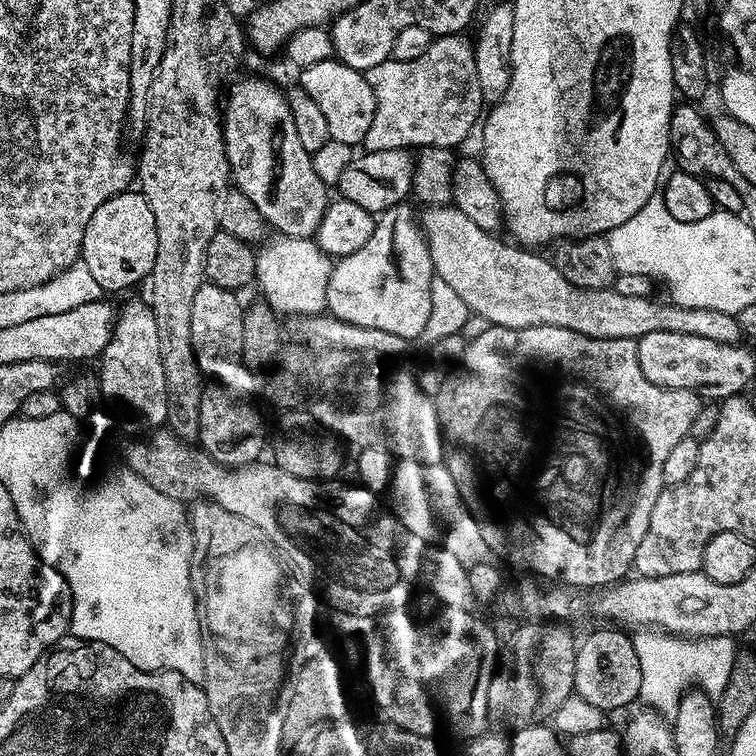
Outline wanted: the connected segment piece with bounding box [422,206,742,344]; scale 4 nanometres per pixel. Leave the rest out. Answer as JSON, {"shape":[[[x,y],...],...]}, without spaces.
{"shape":[[[432,206],[423,213],[424,239],[428,241],[432,271],[442,282],[446,282],[466,302],[473,317],[481,316],[489,325],[497,328],[529,328],[530,326],[562,326],[590,338],[626,338],[637,341],[651,332],[673,332],[674,334],[698,334],[702,338],[714,338],[714,342],[735,344],[741,339],[740,324],[731,312],[683,308],[671,302],[659,304],[656,298],[626,298],[618,294],[615,287],[583,288],[566,282],[547,255],[539,256],[536,250],[517,246],[499,235],[482,230],[470,222],[462,210],[454,206]]]}

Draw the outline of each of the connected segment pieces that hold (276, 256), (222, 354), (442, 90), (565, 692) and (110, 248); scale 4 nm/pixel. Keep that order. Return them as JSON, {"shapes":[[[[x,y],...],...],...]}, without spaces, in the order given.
{"shapes":[[[[271,233],[255,251],[256,284],[262,288],[265,303],[279,316],[307,318],[321,315],[328,306],[330,276],[333,259],[321,250],[315,239],[296,238]]],[[[205,283],[198,286],[198,294],[194,294],[194,306],[190,309],[190,338],[194,346],[196,361],[201,373],[209,381],[217,384],[225,384],[228,388],[237,390],[248,390],[252,384],[253,373],[244,362],[244,343],[242,334],[244,333],[244,309],[245,305],[240,304],[240,300],[235,291],[230,288],[223,288],[217,284]]],[[[460,34],[437,36],[420,58],[408,62],[389,58],[367,72],[368,81],[374,90],[376,109],[374,110],[374,122],[370,122],[370,130],[366,130],[366,138],[362,145],[363,151],[377,152],[395,148],[452,150],[455,149],[455,144],[462,143],[471,134],[472,127],[475,124],[477,127],[485,111],[486,101],[482,94],[482,86],[478,86],[478,66],[474,66],[473,41],[463,40],[464,38]]],[[[524,622],[521,628],[516,628],[505,639],[502,651],[498,656],[496,670],[490,682],[488,695],[488,714],[494,718],[497,729],[529,728],[532,724],[543,724],[551,721],[553,714],[566,702],[566,698],[573,695],[576,683],[574,682],[574,666],[576,665],[577,637],[567,632],[565,625],[560,622]]],[[[120,192],[102,202],[86,226],[80,250],[82,263],[105,293],[132,288],[139,280],[147,281],[158,254],[158,230],[154,226],[154,210],[150,210],[150,202],[146,202],[143,192]]]]}

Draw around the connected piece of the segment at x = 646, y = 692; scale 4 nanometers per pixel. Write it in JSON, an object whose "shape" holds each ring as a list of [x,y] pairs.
{"shape":[[[636,630],[631,633],[631,637],[642,670],[639,697],[648,703],[645,705],[651,711],[671,718],[676,715],[676,707],[683,693],[693,686],[700,690],[712,690],[715,686],[716,652],[723,650],[725,637],[685,638],[659,630]]]}

